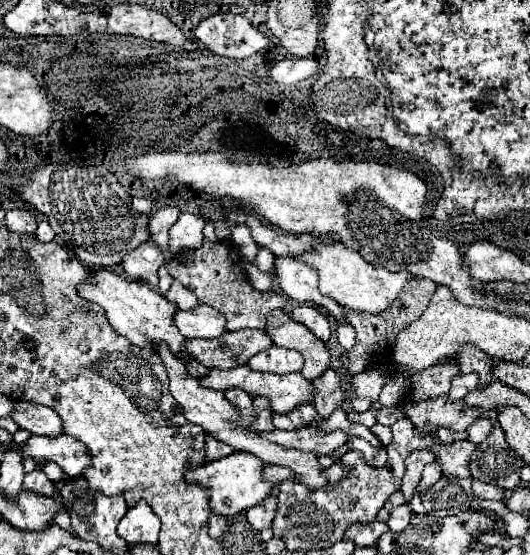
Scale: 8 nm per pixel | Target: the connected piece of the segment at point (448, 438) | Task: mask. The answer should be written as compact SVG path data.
M436 428L436 436L440 438L440 442L452 444L456 440L464 440L466 438L466 432L455 432L450 430L450 428Z

